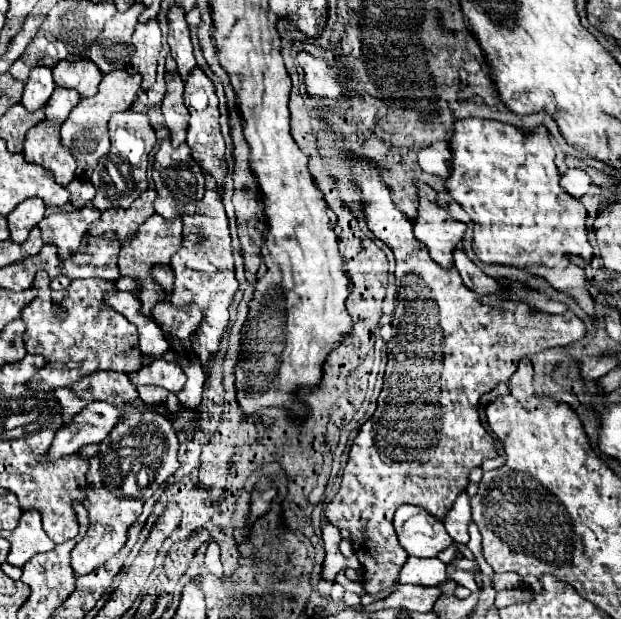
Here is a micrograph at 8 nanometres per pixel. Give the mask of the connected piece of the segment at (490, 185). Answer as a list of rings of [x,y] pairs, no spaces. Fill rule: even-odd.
[[[468,118],[454,124],[450,140],[454,160],[450,164],[450,178],[446,180],[450,196],[468,212],[474,222],[474,252],[484,264],[516,266],[532,276],[544,278],[558,292],[568,292],[582,306],[582,310],[596,318],[590,292],[584,288],[584,272],[570,264],[568,256],[578,256],[586,264],[592,260],[592,246],[586,236],[586,208],[560,186],[560,174],[554,164],[554,148],[544,126],[532,132],[518,130],[496,120]]]

